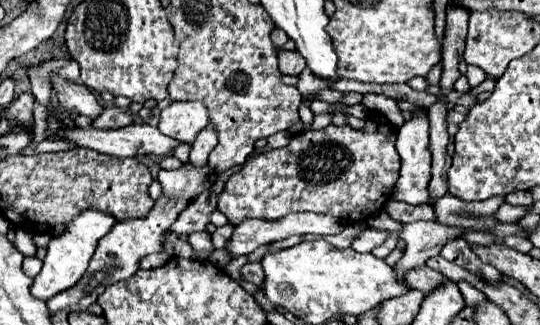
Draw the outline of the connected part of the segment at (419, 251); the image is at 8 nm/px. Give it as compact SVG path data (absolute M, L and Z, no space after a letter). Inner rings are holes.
M435 220L402 224L400 238L406 242L406 252L404 252L404 258L394 266L396 278L400 278L400 282L404 282L408 270L424 266L422 260L439 255L440 248L446 242L450 242L452 238L460 236L462 232L464 230L460 230L460 228L440 226Z

